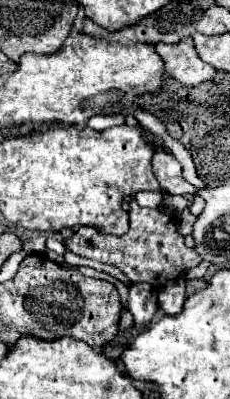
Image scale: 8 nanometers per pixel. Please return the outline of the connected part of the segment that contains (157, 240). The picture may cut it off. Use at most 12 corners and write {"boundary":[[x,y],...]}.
{"boundary":[[130,201],[122,237],[80,227],[66,249],[166,285],[196,267],[174,217]]}

